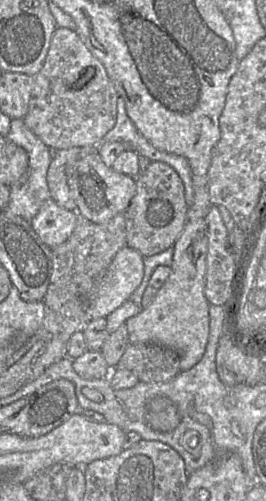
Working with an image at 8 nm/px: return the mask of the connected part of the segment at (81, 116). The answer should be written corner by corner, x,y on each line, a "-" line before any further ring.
56,26
43,67
34,76
28,111
23,120
52,151
72,147
98,147
115,124
117,99
118,94
105,67
86,47
77,32

